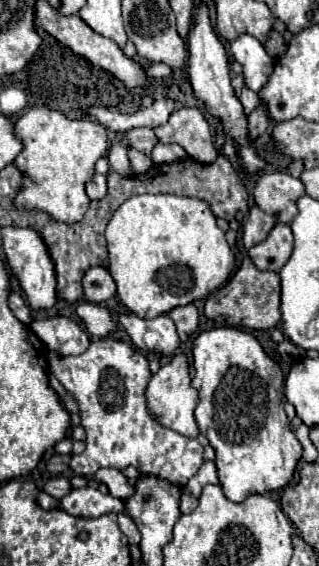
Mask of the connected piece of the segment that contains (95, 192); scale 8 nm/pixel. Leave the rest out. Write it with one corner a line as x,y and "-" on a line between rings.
95,174
89,182
87,182
87,196
91,198
91,200
99,200
99,198
103,198
105,194
107,194
107,178
105,176
101,176
101,174

